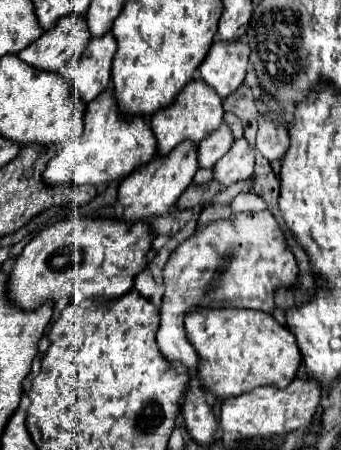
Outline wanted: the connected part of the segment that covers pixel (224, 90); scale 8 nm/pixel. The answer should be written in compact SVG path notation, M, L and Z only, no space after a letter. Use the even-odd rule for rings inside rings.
M215 40L199 66L201 78L217 90L221 98L227 98L245 80L249 68L251 48L243 40L219 42Z

